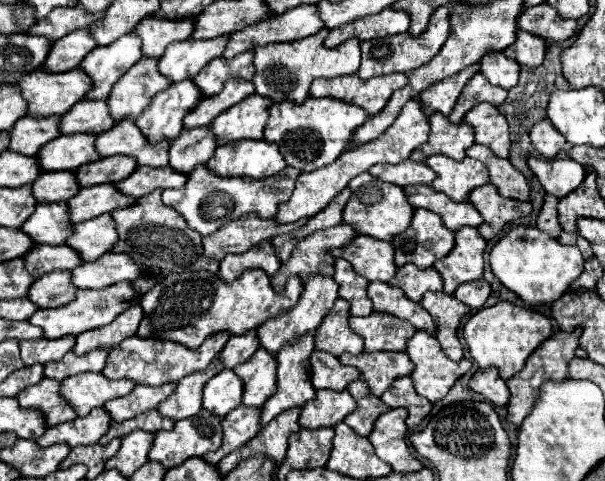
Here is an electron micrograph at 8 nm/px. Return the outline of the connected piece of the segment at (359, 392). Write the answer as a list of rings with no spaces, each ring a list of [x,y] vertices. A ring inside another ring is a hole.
[[[362,379],[354,381],[352,385],[348,385],[348,391],[356,399],[358,407],[344,419],[344,423],[348,427],[352,427],[358,435],[370,435],[376,417],[382,415],[384,411],[388,411],[388,405],[384,405],[380,401],[380,397],[372,395],[368,391],[368,385]]]

